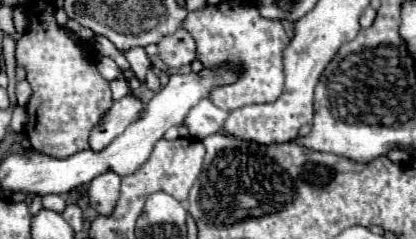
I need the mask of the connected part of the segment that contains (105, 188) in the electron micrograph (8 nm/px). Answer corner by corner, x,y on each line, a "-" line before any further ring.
113,172
101,174
97,176
97,180
91,180
87,196
99,216
111,216
111,212
115,210
119,198
119,182
121,178

